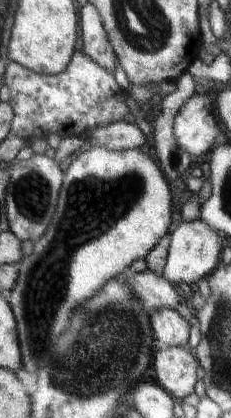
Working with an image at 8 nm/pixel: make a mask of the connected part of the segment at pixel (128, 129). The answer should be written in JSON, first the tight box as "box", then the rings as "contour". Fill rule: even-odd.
{"box":[89,120,148,150],"contour":[[[125,120],[93,129],[92,135],[93,138],[89,138],[91,143],[113,150],[141,149],[148,140],[135,123],[127,123]]]}

